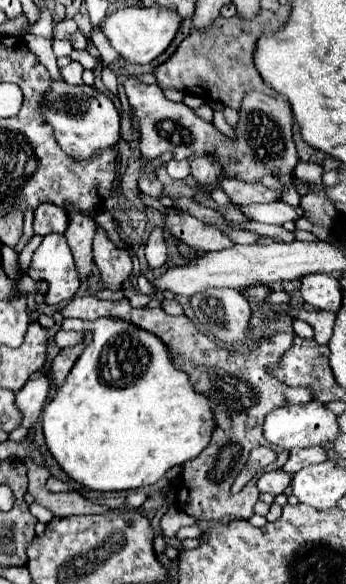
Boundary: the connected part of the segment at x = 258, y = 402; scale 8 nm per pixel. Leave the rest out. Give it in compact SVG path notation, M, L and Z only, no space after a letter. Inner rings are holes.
M97 296L73 298L65 308L63 314L67 318L81 318L81 320L97 320L99 316L115 316L131 320L139 324L139 328L155 332L163 342L171 348L175 356L175 364L185 368L195 382L195 388L211 398L211 408L215 412L215 436L205 452L201 452L195 460L183 464L181 486L177 490L177 506L197 520L223 520L223 518L237 518L249 520L253 516L253 506L259 500L257 480L251 480L245 490L239 494L231 494L231 486L237 474L247 464L249 452L255 446L271 446L263 436L263 420L265 416L287 404L305 404L313 398L313 390L309 386L291 388L277 378L273 378L265 366L275 364L279 356L293 344L295 332L277 332L271 338L261 338L247 346L247 350L227 350L215 344L207 334L203 334L187 316L169 316L161 308L133 308L129 300L109 302Z

